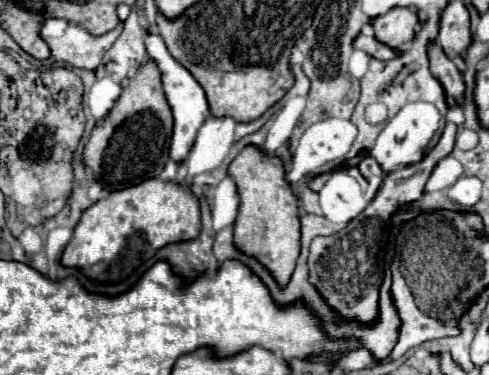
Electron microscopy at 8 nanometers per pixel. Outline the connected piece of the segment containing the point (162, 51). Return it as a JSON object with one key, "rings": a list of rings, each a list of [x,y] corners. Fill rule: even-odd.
{"rings":[[[147,34],[147,52],[149,58],[157,64],[159,72],[161,72],[161,82],[163,82],[163,90],[167,96],[167,102],[171,106],[173,112],[173,138],[171,138],[171,148],[169,148],[169,156],[175,164],[183,164],[189,156],[189,150],[195,142],[195,134],[199,130],[199,126],[209,118],[209,104],[205,98],[203,88],[199,86],[199,82],[191,76],[189,70],[183,70],[183,66],[179,66],[179,62],[175,62],[175,58],[171,58],[171,54],[167,52],[167,46],[163,46],[163,38],[157,34]]]}

